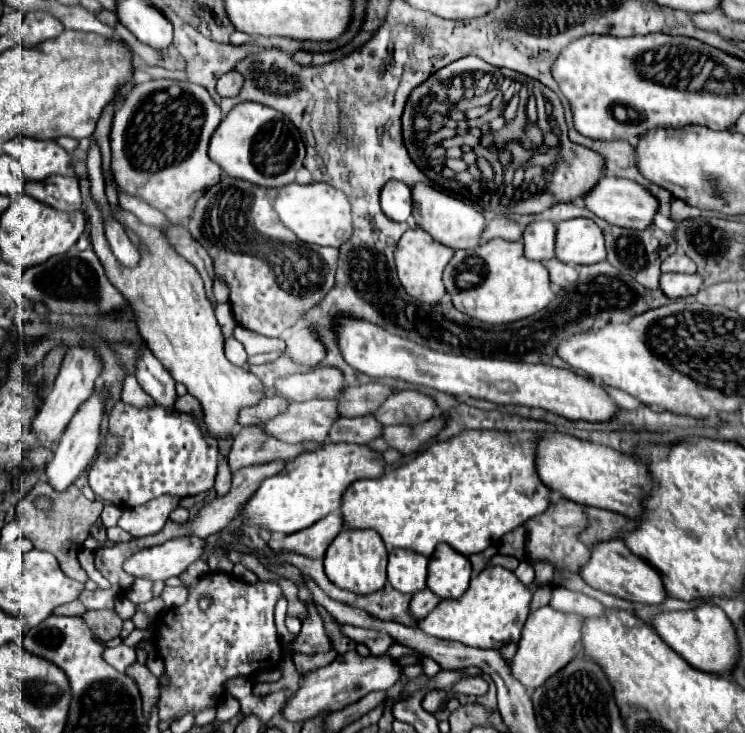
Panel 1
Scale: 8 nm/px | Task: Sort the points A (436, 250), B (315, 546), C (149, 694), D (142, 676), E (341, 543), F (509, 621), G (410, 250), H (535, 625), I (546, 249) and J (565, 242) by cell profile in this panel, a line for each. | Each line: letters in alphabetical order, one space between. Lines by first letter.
A G
B
C D
E
F
H
I
J

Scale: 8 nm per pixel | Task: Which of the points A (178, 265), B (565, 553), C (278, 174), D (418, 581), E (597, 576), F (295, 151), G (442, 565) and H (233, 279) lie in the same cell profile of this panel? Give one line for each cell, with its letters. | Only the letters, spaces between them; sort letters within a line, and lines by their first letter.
A
B
C F
D
E
G
H

